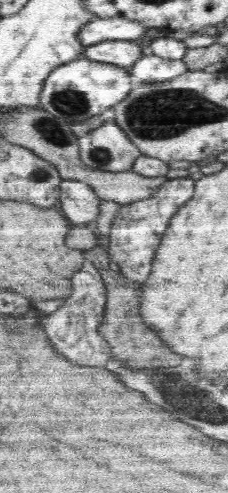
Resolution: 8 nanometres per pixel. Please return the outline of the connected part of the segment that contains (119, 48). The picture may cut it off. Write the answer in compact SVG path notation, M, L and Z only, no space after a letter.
M110 40L85 47L82 57L90 61L114 64L130 71L132 65L142 57L139 41Z

